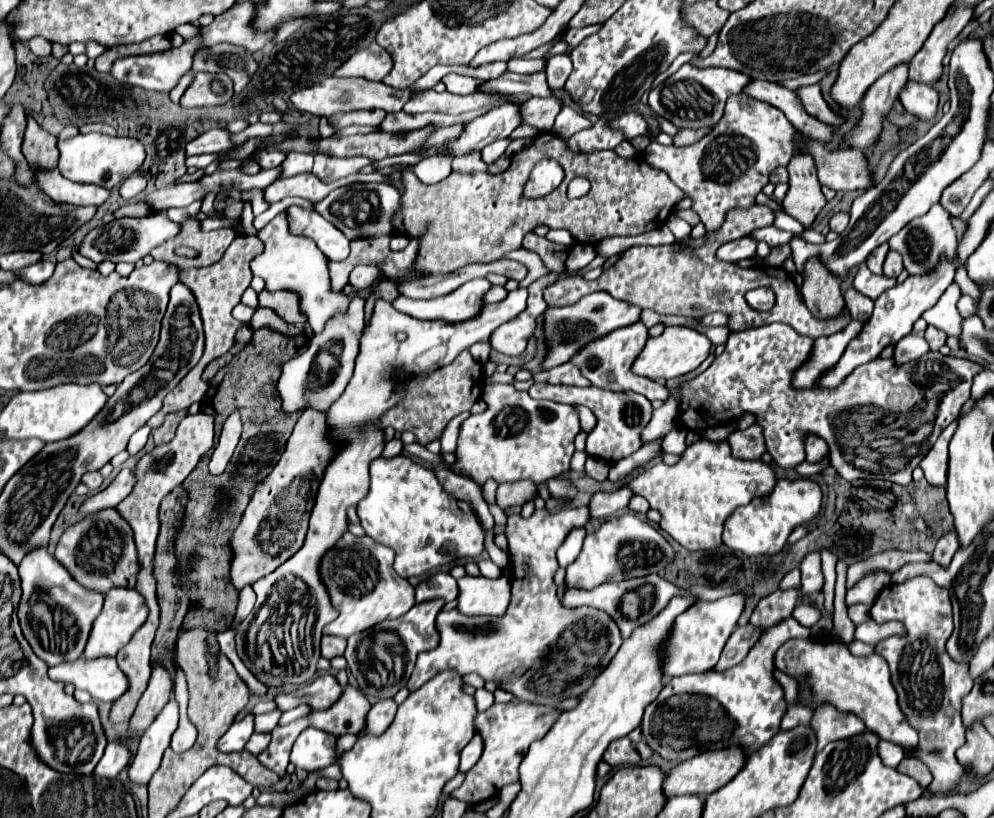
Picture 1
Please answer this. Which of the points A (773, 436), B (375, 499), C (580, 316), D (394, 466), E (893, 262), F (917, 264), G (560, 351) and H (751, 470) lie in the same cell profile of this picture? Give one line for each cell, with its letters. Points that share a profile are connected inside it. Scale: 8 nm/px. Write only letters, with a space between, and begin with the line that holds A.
A
B D
C G
E
F
H

